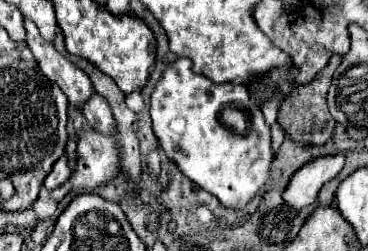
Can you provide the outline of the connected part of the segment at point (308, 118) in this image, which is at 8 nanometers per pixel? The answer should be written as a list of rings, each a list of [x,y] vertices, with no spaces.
[[[332,56],[330,64],[318,72],[318,76],[310,82],[310,86],[302,86],[300,90],[292,90],[292,94],[288,98],[284,98],[284,102],[280,104],[278,110],[278,124],[282,126],[284,134],[294,140],[294,142],[304,142],[304,144],[312,144],[312,146],[322,146],[332,138],[336,120],[332,118],[332,114],[328,112],[326,106],[326,94],[332,82],[332,74],[334,70],[340,66],[342,56]]]

